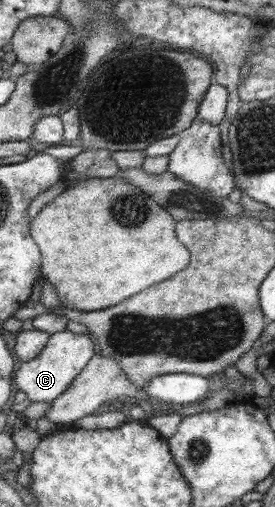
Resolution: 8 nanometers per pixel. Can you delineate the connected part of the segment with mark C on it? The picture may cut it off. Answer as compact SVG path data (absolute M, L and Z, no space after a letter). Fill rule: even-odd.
M70 330L57 333L37 359L24 362L16 373L17 390L24 391L33 402L54 403L72 387L98 353L98 344L92 335L77 334Z

